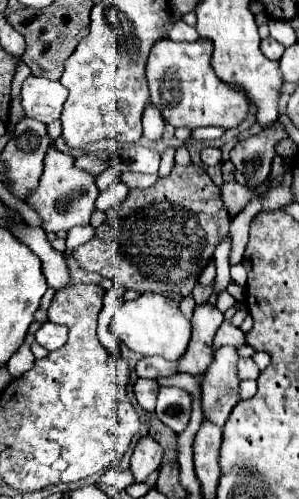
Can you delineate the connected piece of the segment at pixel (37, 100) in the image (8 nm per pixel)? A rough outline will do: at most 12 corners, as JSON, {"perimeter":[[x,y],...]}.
{"perimeter":[[29,75],[21,87],[25,113],[45,125],[59,119],[69,91]]}

